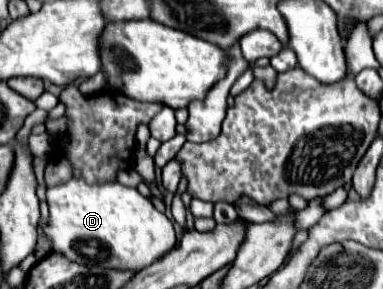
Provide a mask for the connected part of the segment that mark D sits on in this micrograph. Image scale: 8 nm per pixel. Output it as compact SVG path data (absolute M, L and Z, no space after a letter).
M72 177L66 183L48 187L46 201L50 207L50 225L44 229L54 245L54 251L70 257L70 261L82 265L100 265L110 269L134 269L140 271L142 267L150 265L164 253L168 253L176 245L176 235L170 219L160 213L150 199L140 195L136 189L126 187L118 181L106 183L86 183L82 177Z

